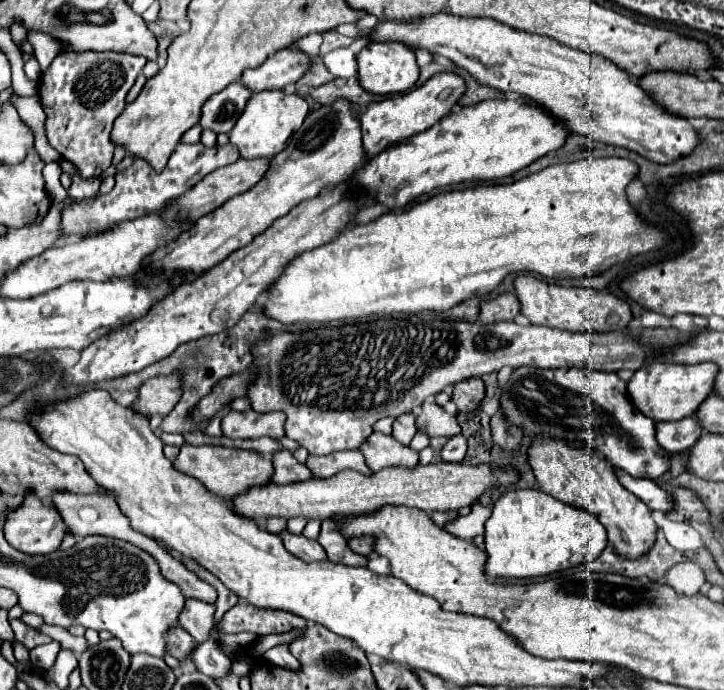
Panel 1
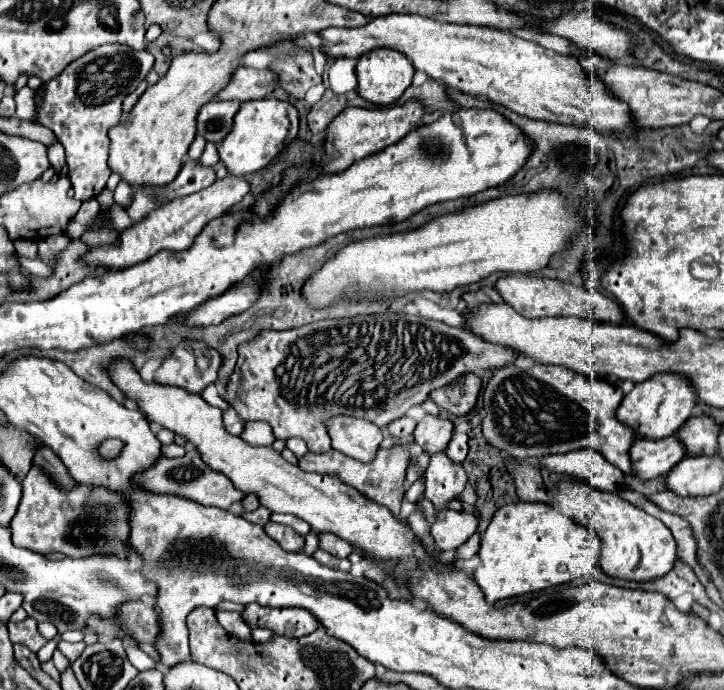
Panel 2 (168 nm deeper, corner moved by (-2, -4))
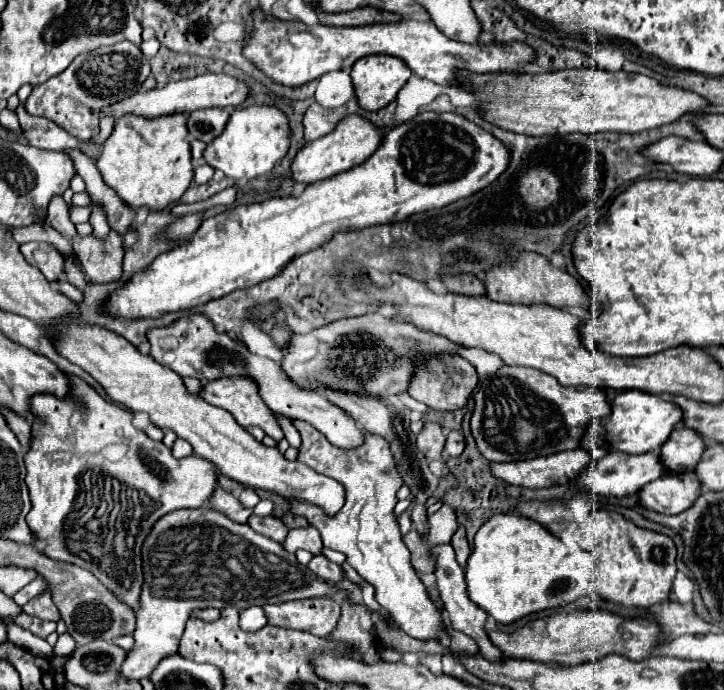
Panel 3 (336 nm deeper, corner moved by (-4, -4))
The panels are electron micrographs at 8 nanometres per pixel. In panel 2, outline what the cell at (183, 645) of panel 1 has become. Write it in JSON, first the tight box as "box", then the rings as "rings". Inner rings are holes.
{"box":[86,600,160,644],"rings":[[[128,600],[120,604],[112,618],[104,620],[98,616],[90,616],[86,620],[86,628],[102,638],[122,638],[130,636],[140,644],[154,644],[160,632],[158,628],[158,612],[144,600]]]}

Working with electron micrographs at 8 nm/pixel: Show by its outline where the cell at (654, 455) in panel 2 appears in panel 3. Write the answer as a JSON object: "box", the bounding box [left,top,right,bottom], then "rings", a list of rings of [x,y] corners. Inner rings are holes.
{"box":[576,452,666,496],"rings":[[[606,452],[604,458],[594,460],[584,474],[576,480],[578,488],[588,488],[590,492],[604,494],[604,496],[628,496],[640,490],[644,484],[660,478],[666,474],[666,468],[658,454],[648,452],[644,456],[624,456],[624,452]]]}

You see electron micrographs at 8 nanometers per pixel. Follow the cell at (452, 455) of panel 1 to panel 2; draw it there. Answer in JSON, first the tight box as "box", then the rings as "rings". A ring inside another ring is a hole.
{"box":[446,430,468,462],"rings":[[[456,430],[448,448],[446,448],[446,456],[452,460],[452,462],[462,462],[466,458],[466,452],[468,452],[468,434],[466,432],[460,432]]]}

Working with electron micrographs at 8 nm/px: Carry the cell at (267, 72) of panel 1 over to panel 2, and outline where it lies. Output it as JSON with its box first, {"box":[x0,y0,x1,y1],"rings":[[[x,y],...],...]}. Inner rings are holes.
{"box":[216,68,278,100],"rings":[[[238,68],[226,88],[222,88],[216,98],[218,100],[258,100],[266,98],[278,84],[278,78],[270,70],[252,70],[252,68]]]}

